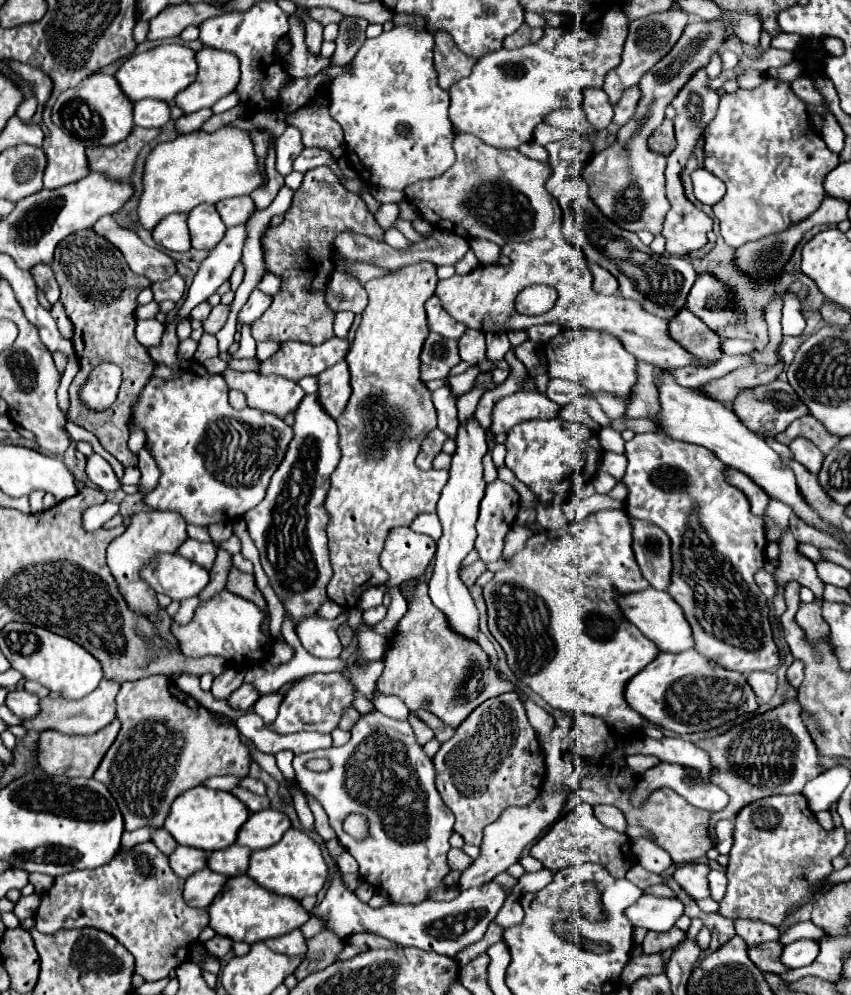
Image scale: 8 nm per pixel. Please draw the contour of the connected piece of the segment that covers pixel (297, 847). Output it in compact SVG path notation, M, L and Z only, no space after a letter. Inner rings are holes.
M288 829L276 845L268 849L258 849L250 857L248 875L254 877L262 887L270 889L276 895L288 895L302 899L306 895L316 895L328 879L328 863L324 861L320 845L300 829Z

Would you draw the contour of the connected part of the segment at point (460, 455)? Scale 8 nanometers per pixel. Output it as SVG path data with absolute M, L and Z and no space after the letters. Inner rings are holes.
M470 417L468 423L462 423L458 427L456 435L456 453L452 455L452 467L450 467L450 479L446 487L442 489L440 501L438 501L437 514L421 513L416 521L410 525L414 532L424 533L438 540L436 549L436 567L434 575L430 579L430 599L432 603L444 611L454 631L462 633L464 637L476 639L478 629L478 609L466 589L466 585L460 581L460 563L462 559L472 551L474 539L476 539L476 517L478 517L478 505L484 497L484 477L482 477L482 457L486 455L486 433L480 427L480 423ZM440 517L440 521L439 518ZM442 523L442 526L441 526ZM444 529L444 533L442 533Z

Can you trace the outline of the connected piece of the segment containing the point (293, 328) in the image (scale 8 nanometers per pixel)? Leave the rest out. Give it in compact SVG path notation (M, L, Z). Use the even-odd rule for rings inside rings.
M321 166L308 171L300 189L294 191L284 221L270 227L262 237L264 265L272 275L280 277L282 285L272 297L268 311L252 325L252 337L256 341L302 341L308 345L322 345L334 337L334 311L326 305L324 291L334 271L334 239L342 231L384 241L384 229L368 209L364 209L364 201L348 191L330 168Z

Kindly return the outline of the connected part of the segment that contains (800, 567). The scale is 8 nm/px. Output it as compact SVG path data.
M788 531L784 535L784 539L780 541L780 565L774 573L778 585L780 585L780 593L774 597L774 609L776 609L776 617L780 617L786 609L784 605L784 585L788 581L797 581L807 586L814 593L815 597L822 597L824 593L824 583L816 573L816 565L806 559L804 555L798 555L796 551L796 539L792 537L792 533Z

